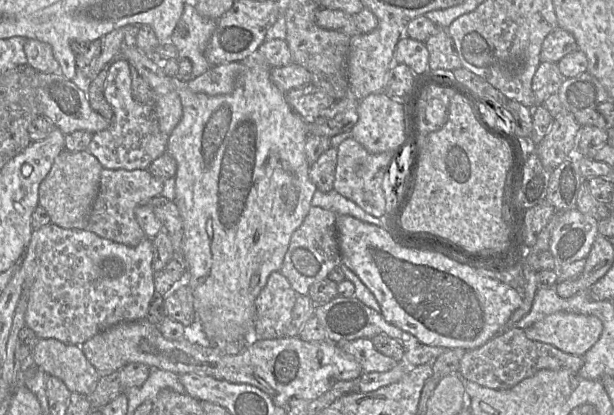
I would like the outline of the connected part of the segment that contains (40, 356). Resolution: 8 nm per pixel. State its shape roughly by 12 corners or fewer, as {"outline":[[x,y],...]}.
{"outline":[[39,339],[34,367],[88,396],[100,375],[79,345]]}

